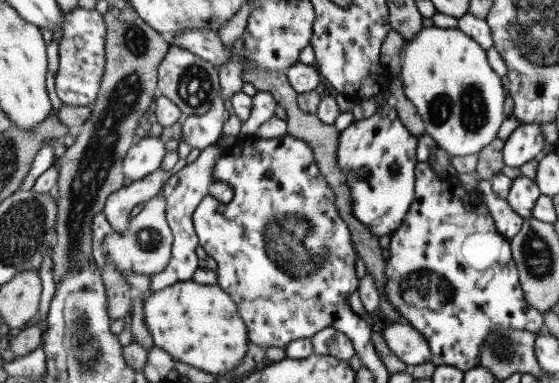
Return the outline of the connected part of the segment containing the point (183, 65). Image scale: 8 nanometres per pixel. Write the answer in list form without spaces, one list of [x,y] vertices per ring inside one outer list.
[[[172,44],[167,58],[164,58],[160,66],[158,92],[173,100],[180,107],[184,116],[206,114],[222,92],[218,69],[212,62],[203,60],[190,50]]]

